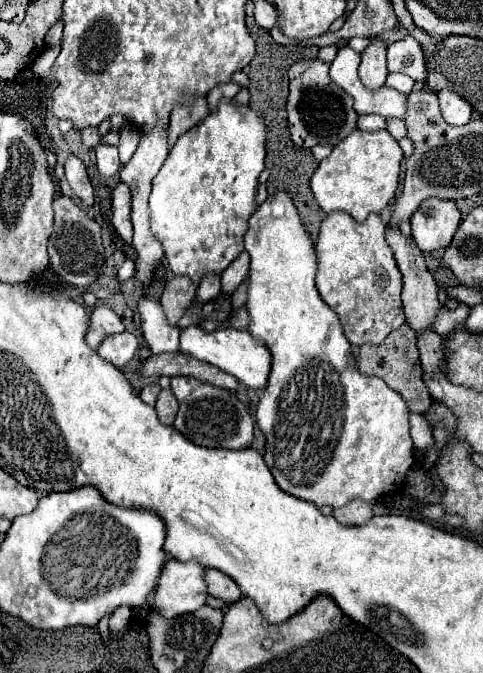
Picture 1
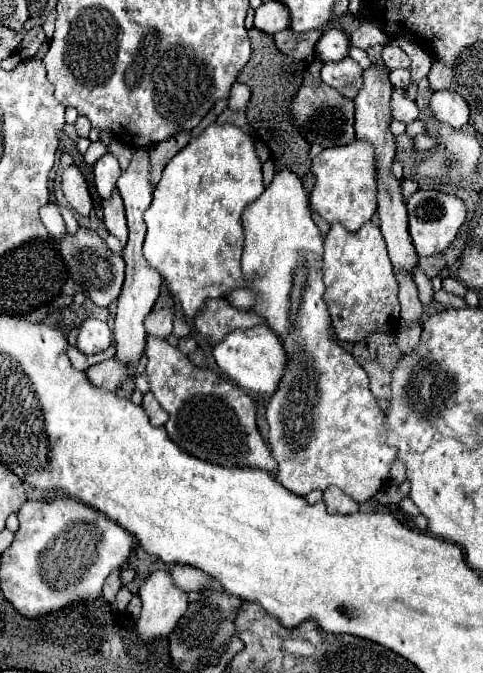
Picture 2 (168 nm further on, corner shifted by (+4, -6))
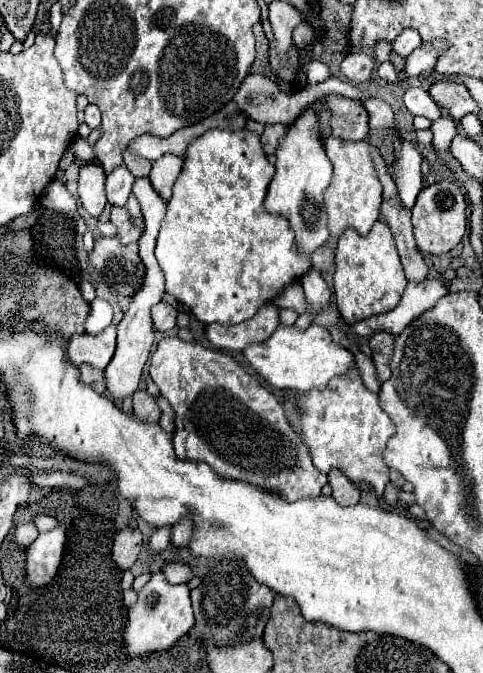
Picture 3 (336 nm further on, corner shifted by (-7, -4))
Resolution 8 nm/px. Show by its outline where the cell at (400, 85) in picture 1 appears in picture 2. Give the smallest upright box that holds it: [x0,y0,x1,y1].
[390,69,410,87]

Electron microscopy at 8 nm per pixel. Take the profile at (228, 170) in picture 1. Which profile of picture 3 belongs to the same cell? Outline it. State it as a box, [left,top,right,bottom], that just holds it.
[155,129,309,325]

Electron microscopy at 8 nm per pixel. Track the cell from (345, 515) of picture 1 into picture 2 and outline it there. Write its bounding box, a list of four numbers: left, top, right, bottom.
[324,487,358,513]

